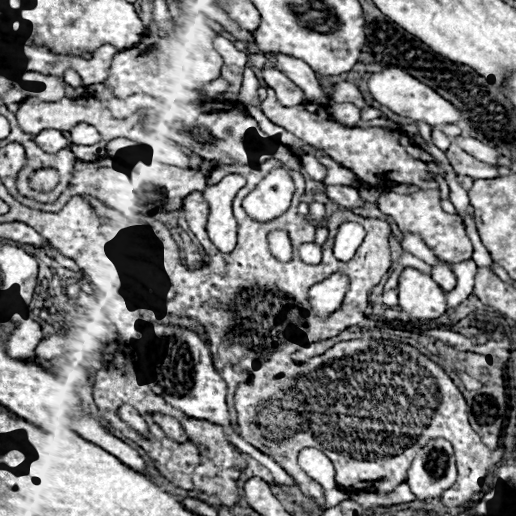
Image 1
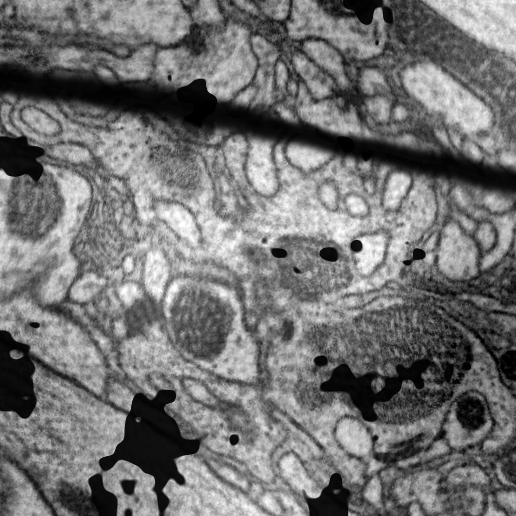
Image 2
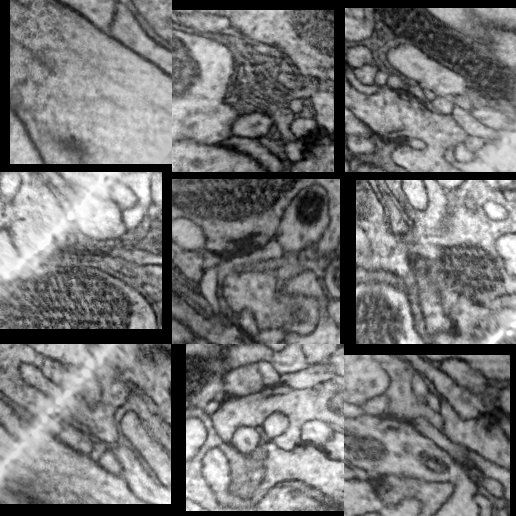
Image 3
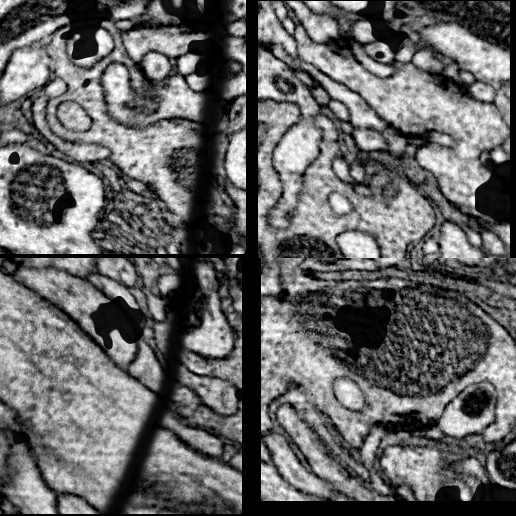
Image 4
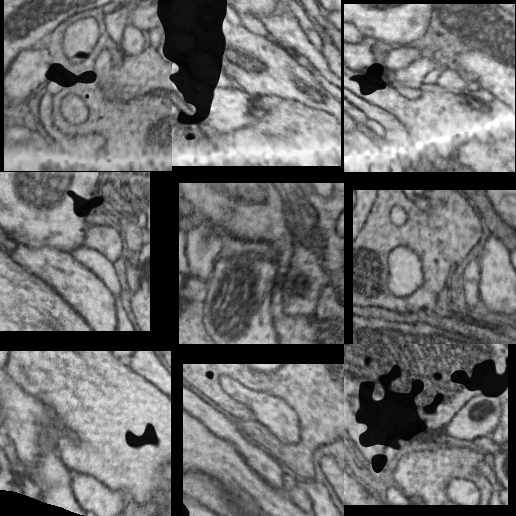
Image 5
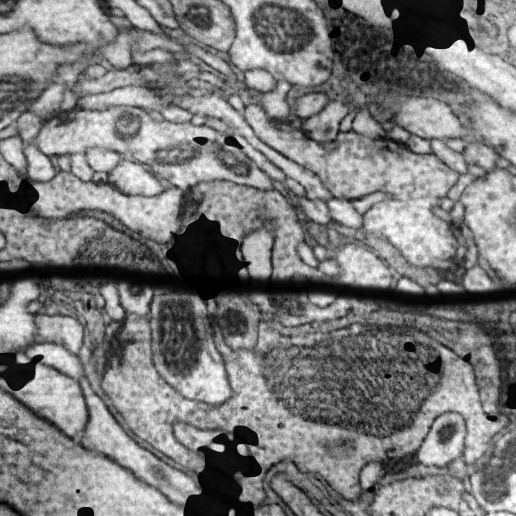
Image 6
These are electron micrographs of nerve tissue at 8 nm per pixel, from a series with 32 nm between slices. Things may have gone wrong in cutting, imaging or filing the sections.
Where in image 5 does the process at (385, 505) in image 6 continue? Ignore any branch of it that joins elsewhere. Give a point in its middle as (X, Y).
(427, 474)

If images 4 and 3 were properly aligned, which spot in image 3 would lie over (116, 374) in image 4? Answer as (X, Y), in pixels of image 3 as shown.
(96, 37)

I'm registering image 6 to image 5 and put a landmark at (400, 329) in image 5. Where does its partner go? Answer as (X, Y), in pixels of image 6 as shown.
(334, 336)

